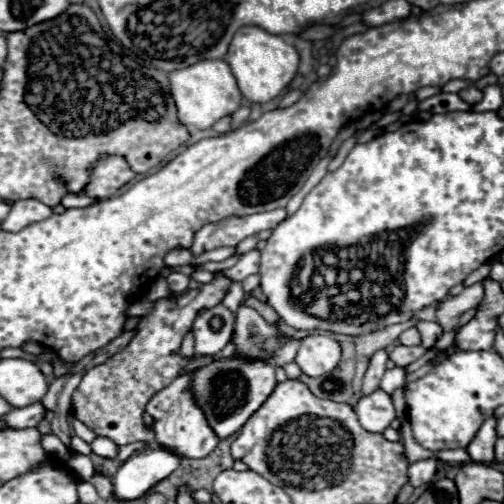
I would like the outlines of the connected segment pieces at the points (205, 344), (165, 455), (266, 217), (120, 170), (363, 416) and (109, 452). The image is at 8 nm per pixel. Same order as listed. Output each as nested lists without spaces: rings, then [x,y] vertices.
[[[222,303],[214,305],[212,309],[198,313],[192,331],[196,339],[196,355],[216,355],[232,339],[234,315]]]
[[[146,445],[134,451],[114,475],[114,497],[120,501],[142,497],[150,487],[166,479],[180,465],[180,459],[178,453],[162,445]]]
[[[274,209],[268,213],[256,213],[248,217],[228,217],[218,223],[204,225],[192,243],[192,253],[200,255],[218,247],[236,247],[242,239],[256,235],[264,229],[274,229],[286,219],[286,209]]]
[[[112,155],[112,157],[98,161],[98,165],[92,169],[90,183],[84,187],[82,193],[90,195],[90,197],[98,197],[98,199],[108,199],[134,177],[136,177],[136,173],[130,169],[130,165],[124,161],[124,157]]]
[[[382,389],[374,391],[372,395],[364,395],[356,405],[356,415],[360,425],[370,433],[382,433],[396,417],[392,399]]]
[[[96,437],[92,443],[92,451],[104,459],[114,459],[118,455],[118,445],[108,437]]]

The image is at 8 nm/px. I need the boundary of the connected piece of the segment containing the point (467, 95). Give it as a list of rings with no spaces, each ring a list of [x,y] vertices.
[[[468,85],[468,87],[466,87],[466,89],[462,89],[458,95],[460,95],[460,99],[462,99],[462,101],[466,101],[468,105],[474,105],[474,103],[478,103],[478,101],[482,99],[482,91],[480,91],[480,89],[476,89],[474,85]]]

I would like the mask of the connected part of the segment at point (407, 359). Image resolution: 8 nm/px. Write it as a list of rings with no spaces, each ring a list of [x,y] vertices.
[[[396,345],[396,347],[392,349],[392,353],[390,353],[390,359],[392,359],[396,365],[402,365],[402,367],[406,367],[406,365],[414,363],[416,359],[420,359],[424,353],[426,353],[426,349],[424,349],[422,345],[418,345],[418,347]]]

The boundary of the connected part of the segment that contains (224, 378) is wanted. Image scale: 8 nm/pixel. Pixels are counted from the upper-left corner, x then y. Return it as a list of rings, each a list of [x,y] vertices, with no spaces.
[[[228,357],[212,361],[200,367],[194,375],[192,391],[198,399],[198,405],[204,409],[210,427],[216,431],[220,439],[230,437],[240,431],[242,425],[250,419],[250,415],[260,409],[260,405],[270,397],[276,387],[274,367],[266,361],[246,361],[240,357]]]

